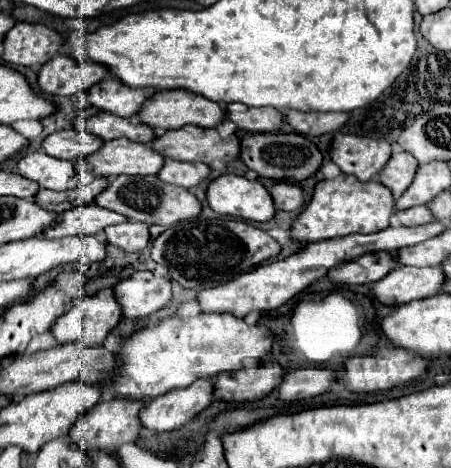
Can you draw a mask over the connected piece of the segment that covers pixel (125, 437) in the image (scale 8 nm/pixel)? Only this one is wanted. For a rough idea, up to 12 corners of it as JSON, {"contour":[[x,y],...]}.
{"contour":[[100,401],[70,437],[80,451],[116,451],[142,429],[142,401]]}

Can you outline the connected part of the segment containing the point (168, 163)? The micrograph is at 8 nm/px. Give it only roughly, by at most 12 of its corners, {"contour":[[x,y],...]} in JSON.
{"contour":[[166,159],[160,181],[190,189],[210,175],[204,163]]}

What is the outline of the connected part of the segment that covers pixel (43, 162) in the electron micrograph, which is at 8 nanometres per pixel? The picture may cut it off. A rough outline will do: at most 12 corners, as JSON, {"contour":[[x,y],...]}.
{"contour":[[34,151],[18,161],[18,175],[42,189],[78,187],[74,161]]}

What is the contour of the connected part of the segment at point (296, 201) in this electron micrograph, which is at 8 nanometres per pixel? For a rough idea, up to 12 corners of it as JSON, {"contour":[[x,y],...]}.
{"contour":[[276,183],[270,189],[276,209],[298,211],[304,195],[298,185]]}

